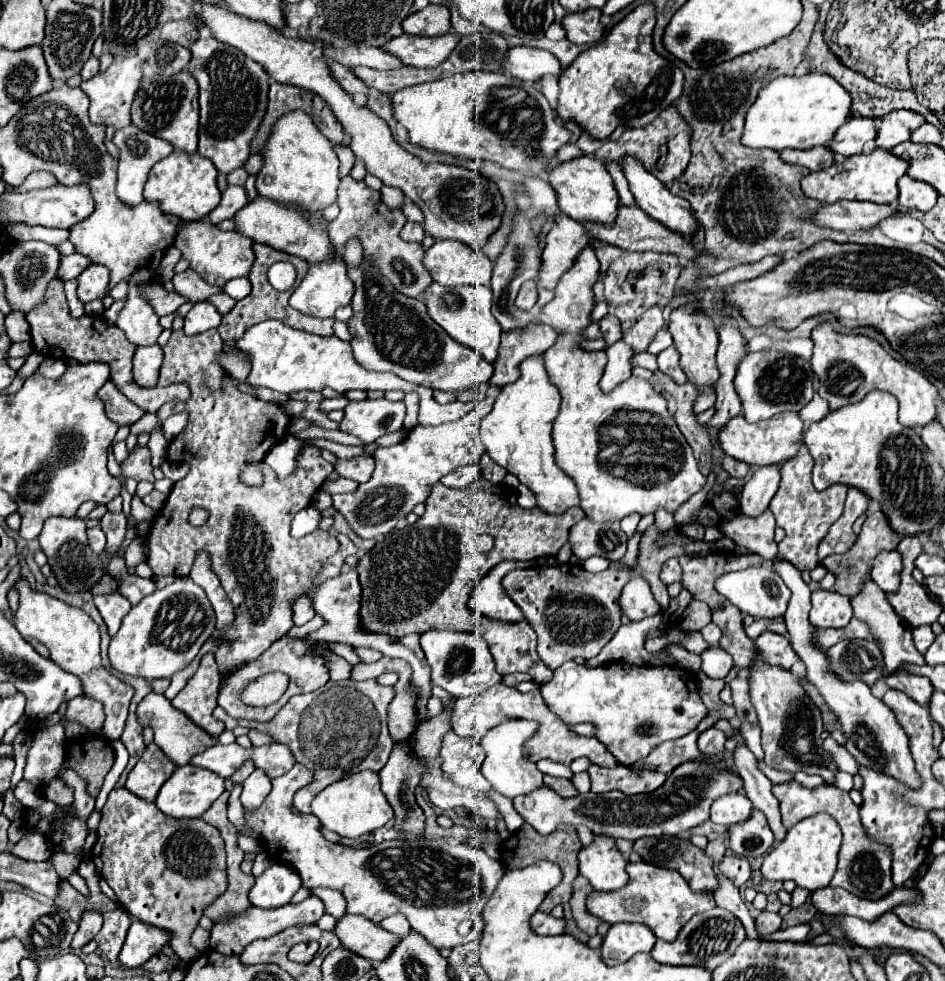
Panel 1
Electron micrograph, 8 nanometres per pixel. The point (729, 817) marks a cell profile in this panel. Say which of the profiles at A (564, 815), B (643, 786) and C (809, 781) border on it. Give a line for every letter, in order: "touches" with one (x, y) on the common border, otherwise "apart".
A: touches (717, 798)
B: apart
C: apart

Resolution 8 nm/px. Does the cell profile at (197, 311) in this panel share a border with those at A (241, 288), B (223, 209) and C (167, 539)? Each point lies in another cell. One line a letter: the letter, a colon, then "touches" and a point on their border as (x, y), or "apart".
A: apart
B: apart
C: touches (197, 334)

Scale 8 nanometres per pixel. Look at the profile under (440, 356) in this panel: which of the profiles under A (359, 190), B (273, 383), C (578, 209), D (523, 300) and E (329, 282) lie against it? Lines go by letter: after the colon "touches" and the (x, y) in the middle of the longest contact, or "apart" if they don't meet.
A: touches (389, 280)
B: touches (386, 371)
C: apart
D: apart
E: touches (352, 283)

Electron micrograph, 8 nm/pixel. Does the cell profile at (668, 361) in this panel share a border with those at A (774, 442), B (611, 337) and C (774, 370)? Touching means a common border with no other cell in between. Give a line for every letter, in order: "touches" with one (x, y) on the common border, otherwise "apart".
A: apart
B: apart
C: apart

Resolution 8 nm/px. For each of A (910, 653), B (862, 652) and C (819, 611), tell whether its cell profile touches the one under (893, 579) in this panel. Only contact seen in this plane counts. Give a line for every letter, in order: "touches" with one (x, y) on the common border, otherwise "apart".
A: touches (878, 586)
B: apart
C: apart

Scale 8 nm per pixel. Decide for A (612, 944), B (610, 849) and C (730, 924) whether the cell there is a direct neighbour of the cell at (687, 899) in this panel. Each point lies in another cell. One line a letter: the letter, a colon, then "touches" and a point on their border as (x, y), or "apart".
A: touches (640, 923)
B: touches (618, 888)
C: touches (683, 926)

